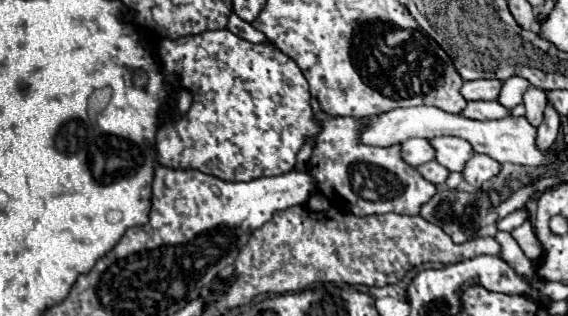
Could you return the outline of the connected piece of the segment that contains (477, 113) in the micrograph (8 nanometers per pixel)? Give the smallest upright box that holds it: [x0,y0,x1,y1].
[462,102,510,120]

